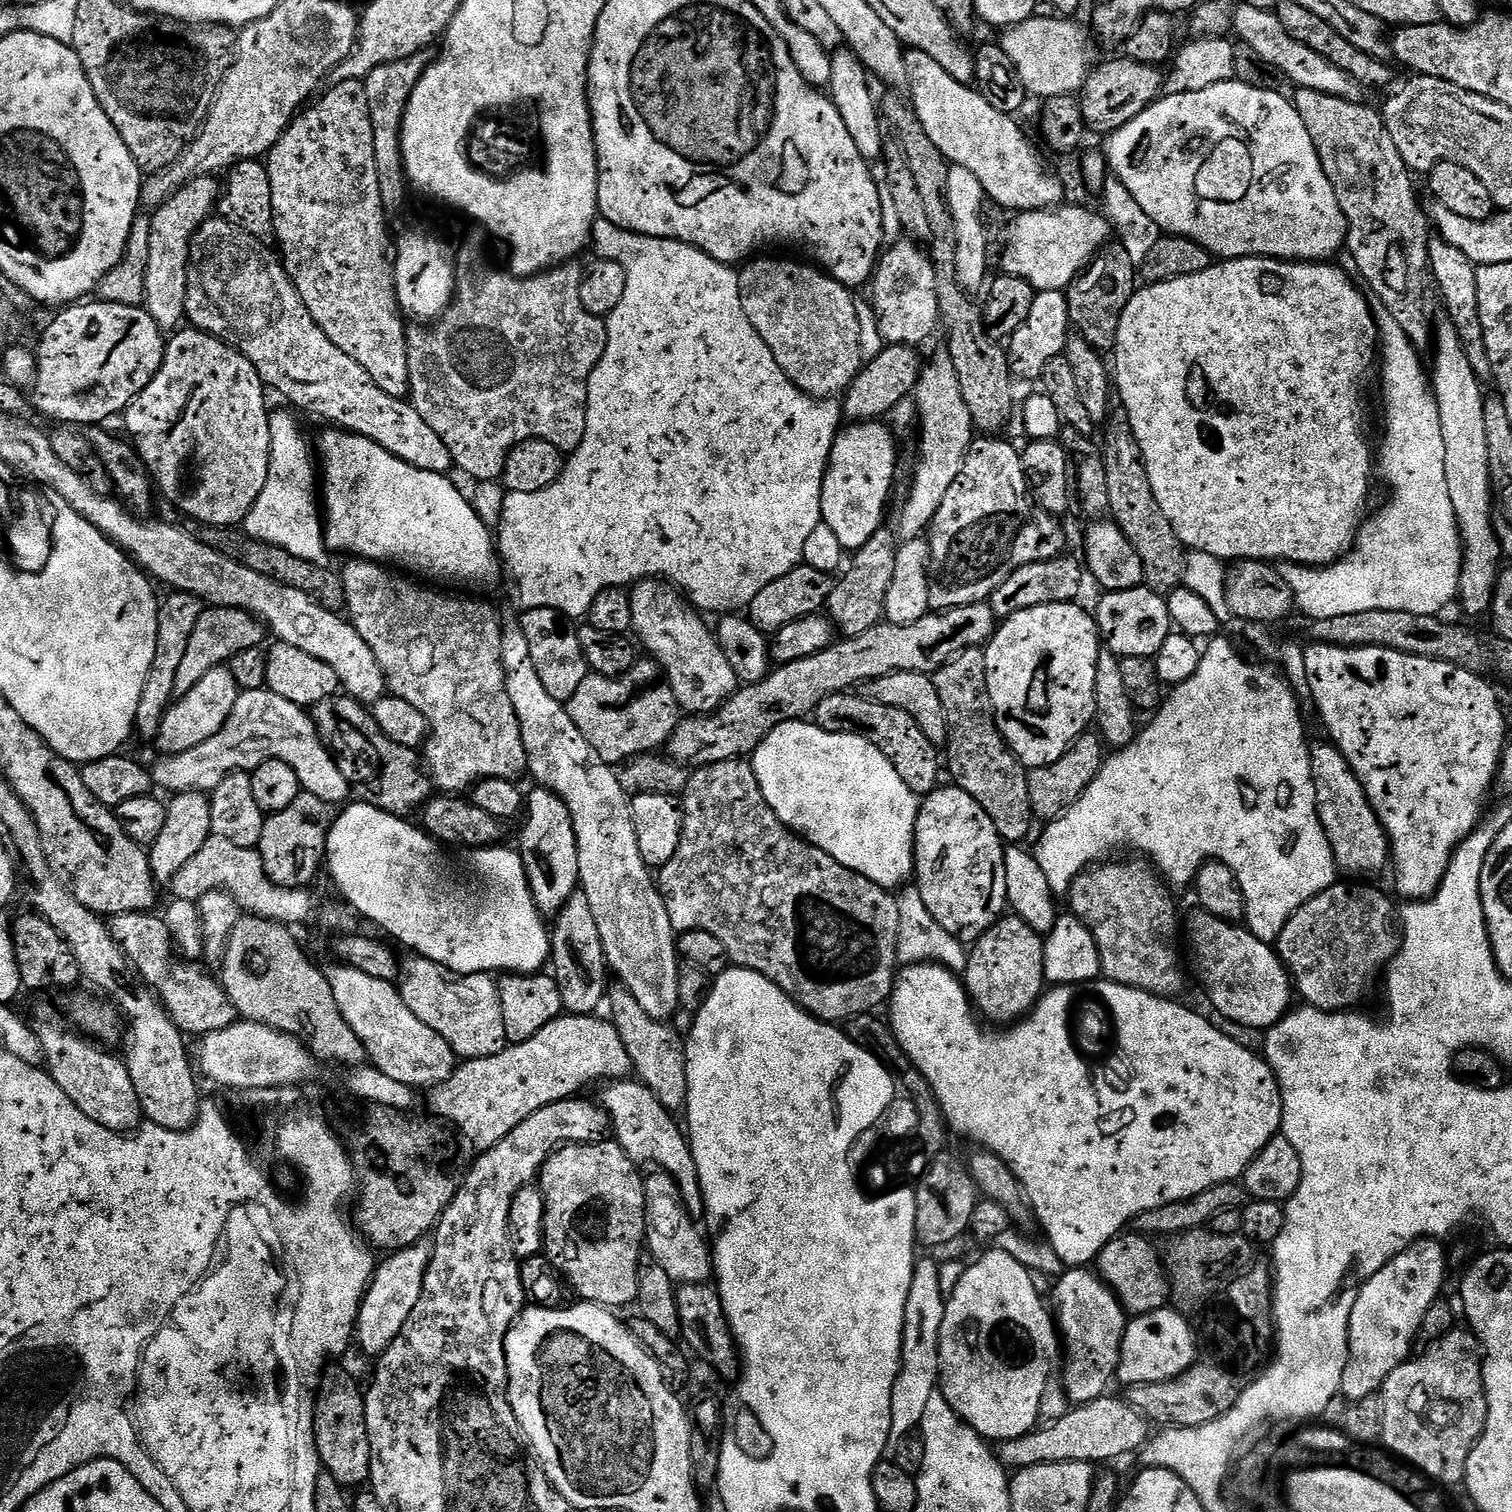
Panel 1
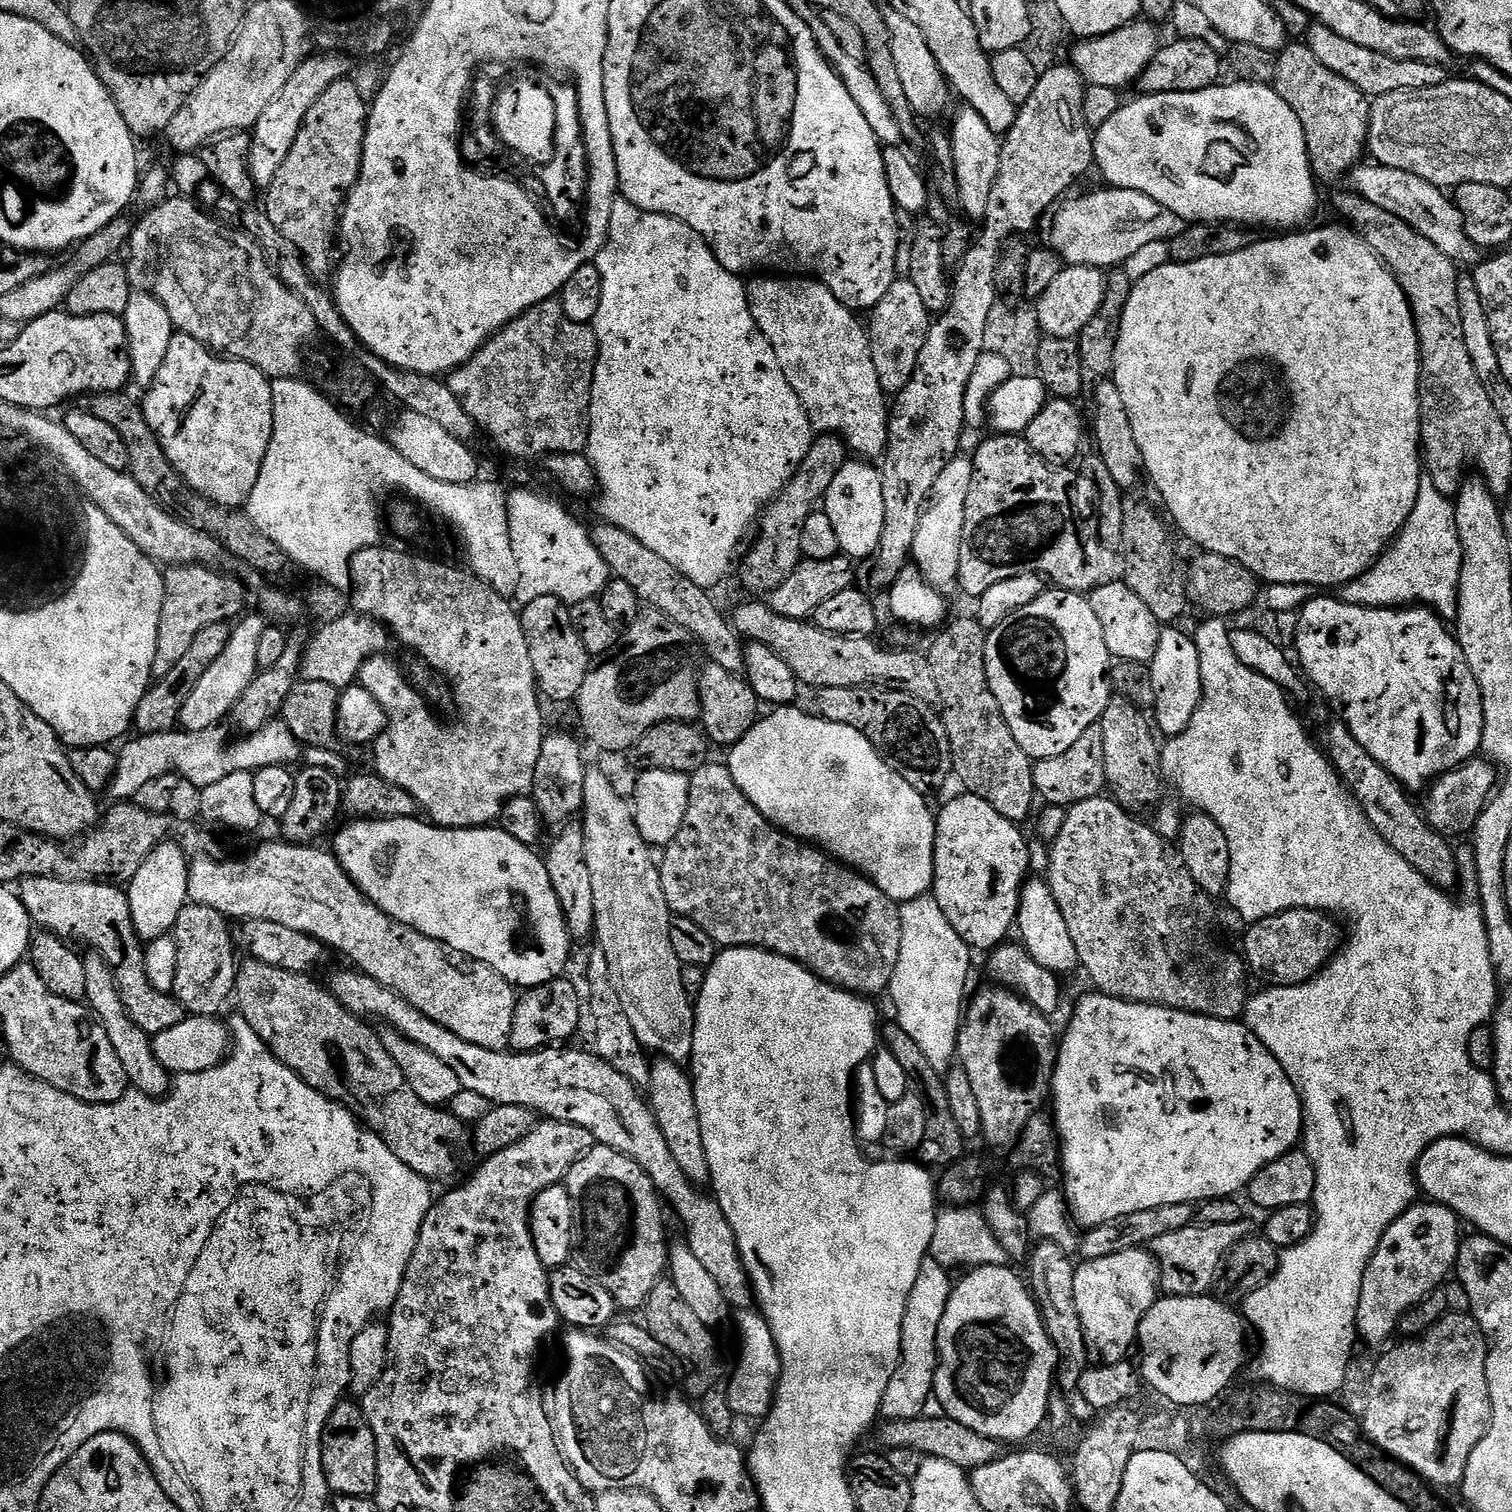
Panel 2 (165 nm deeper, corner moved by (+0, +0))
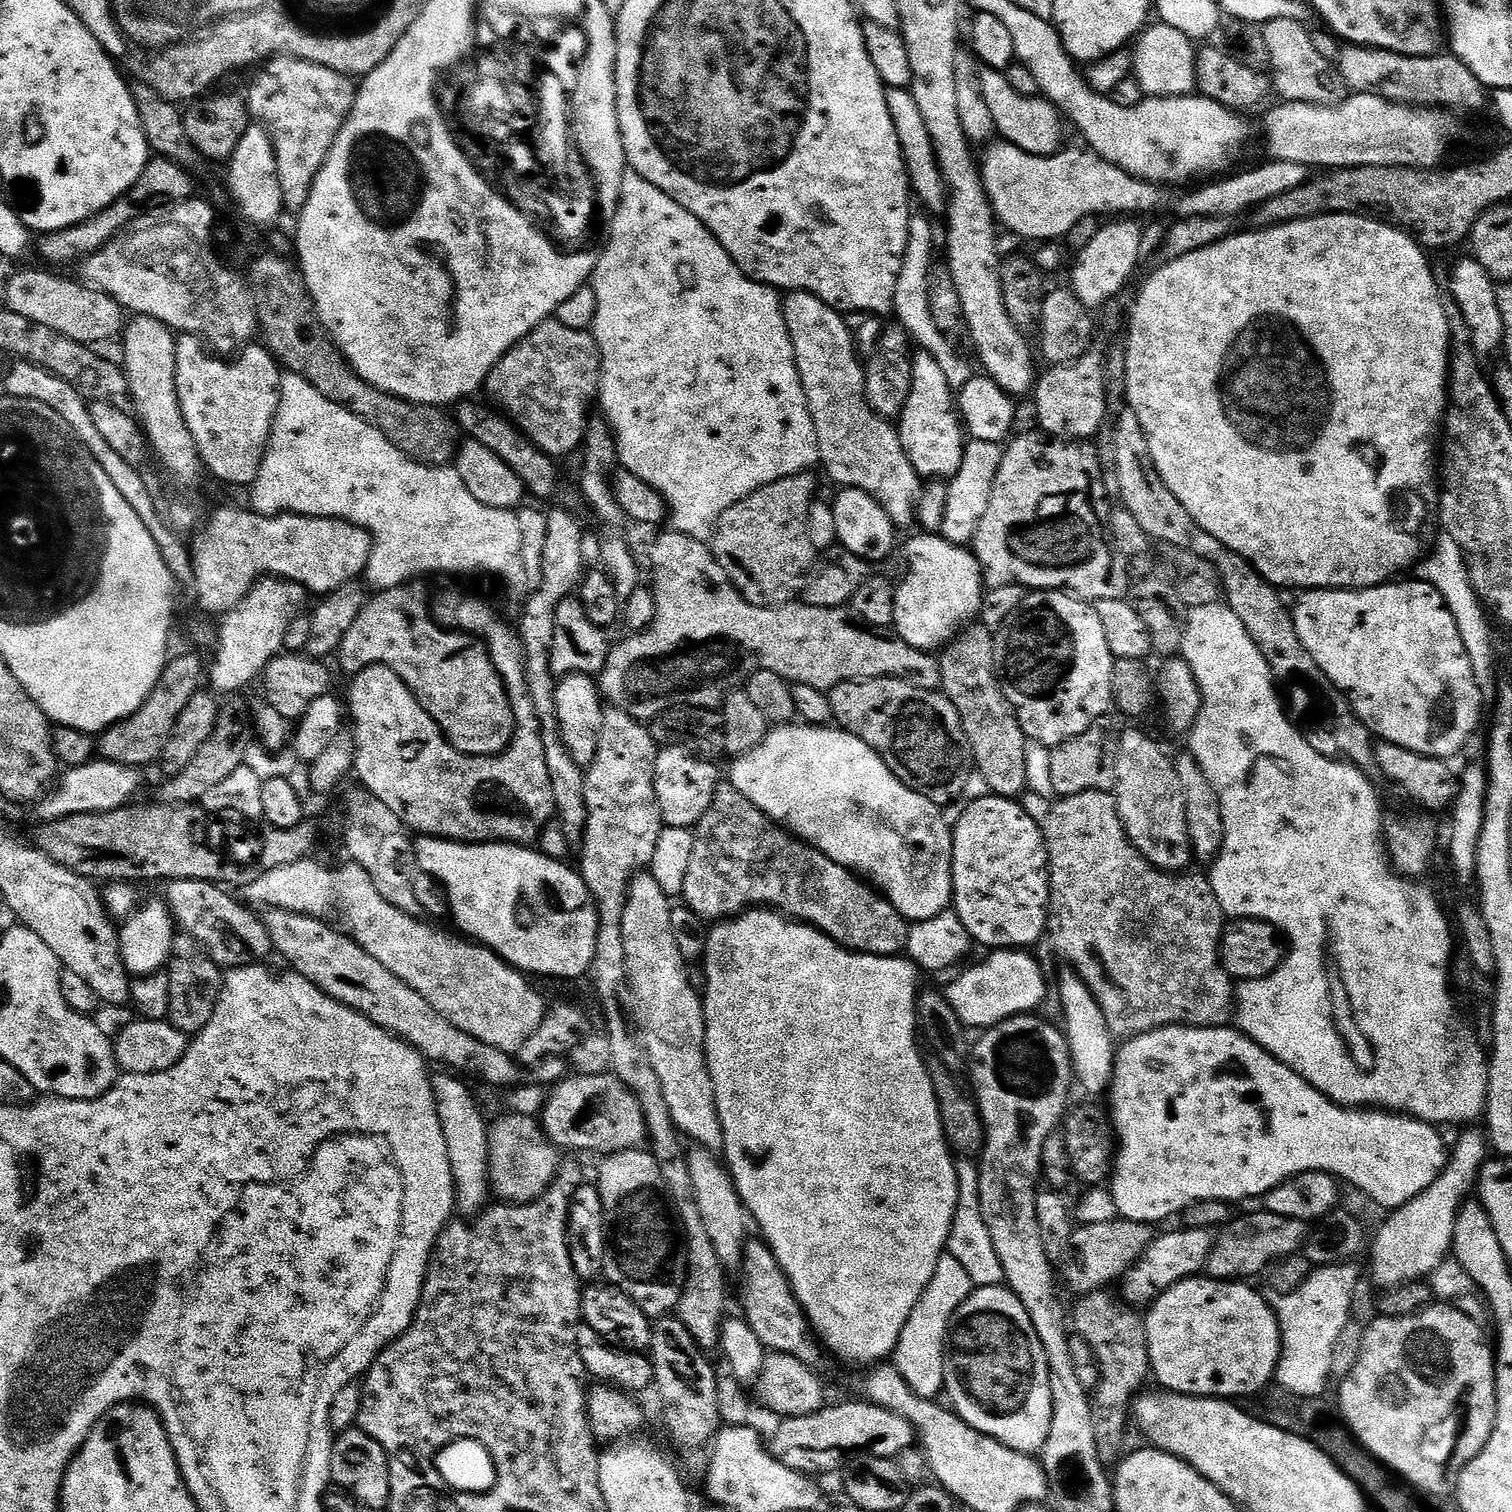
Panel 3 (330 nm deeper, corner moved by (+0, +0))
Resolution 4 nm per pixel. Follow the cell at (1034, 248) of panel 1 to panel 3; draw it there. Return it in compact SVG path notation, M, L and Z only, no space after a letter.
M1272 160L1271 162L1267 162L1268 164L1260 164L1257 166L1256 169L1253 170L1253 172L1240 172L1237 174L1237 176L1228 176L1225 175L1223 178L1225 180L1220 180L1217 182L1217 184L1208 184L1205 186L1205 188L1196 188L1193 190L1192 193L1189 194L1189 196L1184 196L1181 198L1180 201L1176 204L1176 216L1179 217L1179 219L1185 220L1186 218L1190 218L1193 216L1194 218L1218 218L1219 216L1227 216L1229 218L1235 218L1236 215L1239 214L1239 212L1247 213L1249 210L1255 210L1260 207L1260 205L1265 204L1270 198L1278 198L1278 194L1286 194L1286 190L1294 190L1298 186L1302 186L1303 184L1308 183L1310 179L1310 168L1307 164L1299 164L1298 162L1282 162L1281 160Z

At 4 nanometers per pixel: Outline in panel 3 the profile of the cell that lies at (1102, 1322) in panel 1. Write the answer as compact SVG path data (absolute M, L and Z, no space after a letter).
M1181 1227L1179 1231L1164 1232L1161 1236L1159 1233L1152 1239L1143 1256L1124 1273L1122 1285L1124 1284L1125 1305L1151 1305L1161 1292L1170 1290L1183 1280L1199 1277L1205 1271L1208 1255L1214 1243L1213 1233L1206 1228Z

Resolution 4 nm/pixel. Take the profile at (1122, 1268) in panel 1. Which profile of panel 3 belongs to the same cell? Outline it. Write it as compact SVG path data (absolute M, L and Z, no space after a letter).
M1263 1210L1252 1212L1241 1220L1233 1219L1219 1233L1221 1236L1215 1237L1208 1255L1207 1275L1213 1280L1244 1282L1252 1278L1248 1276L1256 1276L1259 1272L1260 1275L1267 1273L1270 1265L1276 1261L1297 1255L1303 1249L1309 1231L1309 1225L1305 1221L1282 1218L1278 1214L1270 1214Z

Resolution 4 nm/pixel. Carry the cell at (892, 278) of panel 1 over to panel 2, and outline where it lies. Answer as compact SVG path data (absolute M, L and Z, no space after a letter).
M898 278L892 283L890 290L886 290L882 302L878 302L878 306L871 309L871 316L872 321L867 321L866 331L869 339L868 345L872 351L874 370L878 370L878 382L885 394L901 392L906 386L906 382L910 382L914 366L918 362L918 354L922 354L922 346L926 342L926 334L928 333L930 314L926 310L926 306L923 305L922 298L919 297L914 282L907 278Z

